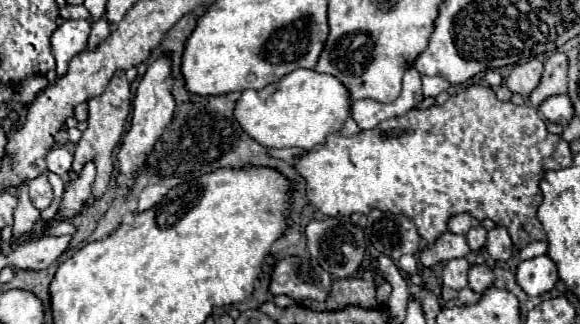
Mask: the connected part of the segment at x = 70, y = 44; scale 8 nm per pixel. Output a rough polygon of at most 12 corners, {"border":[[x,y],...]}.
{"border":[[65,20],[51,36],[57,74],[87,48],[89,20]]}

